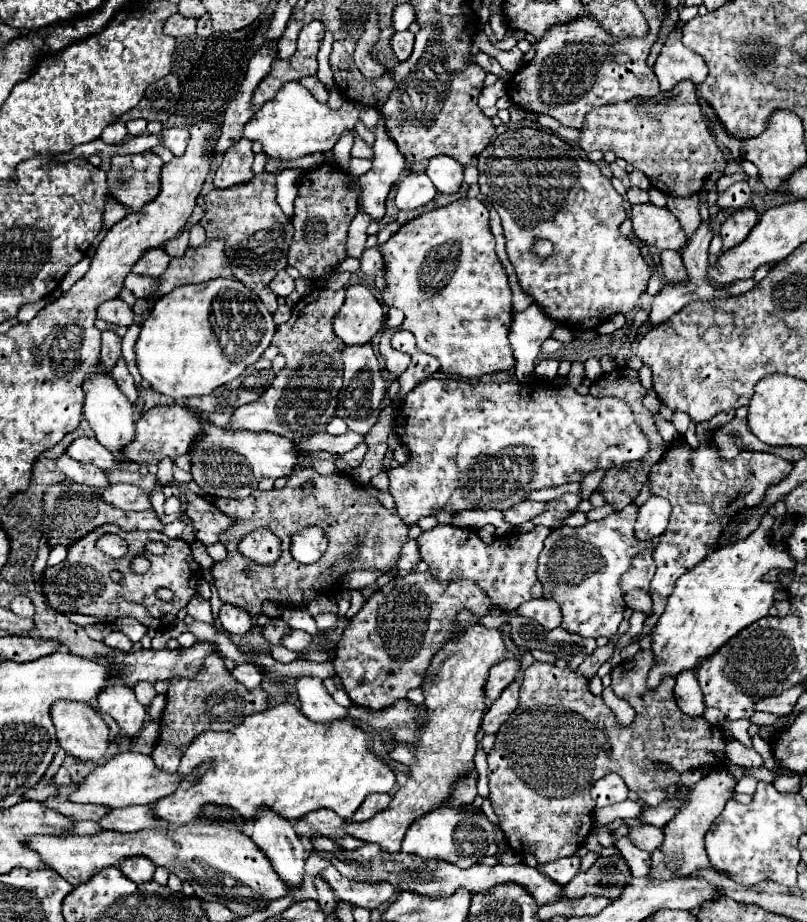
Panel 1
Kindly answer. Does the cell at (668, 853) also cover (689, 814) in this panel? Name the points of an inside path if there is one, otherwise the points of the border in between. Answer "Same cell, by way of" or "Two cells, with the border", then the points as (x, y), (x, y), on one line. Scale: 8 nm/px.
Same cell, by way of (674, 834)

